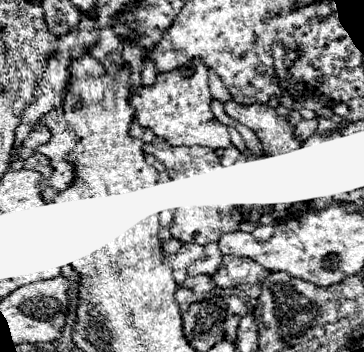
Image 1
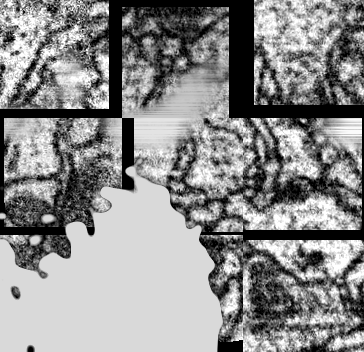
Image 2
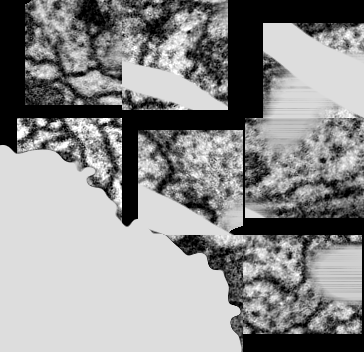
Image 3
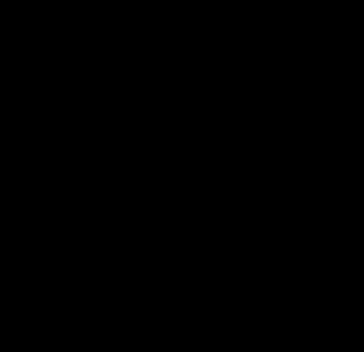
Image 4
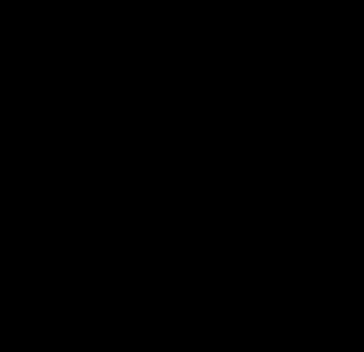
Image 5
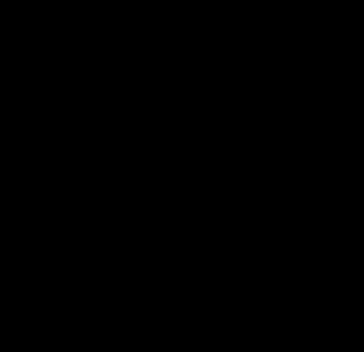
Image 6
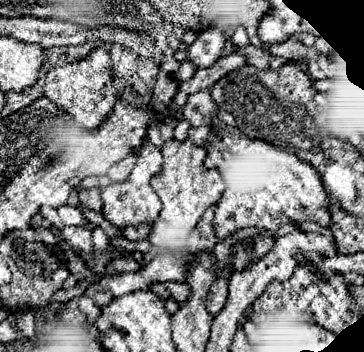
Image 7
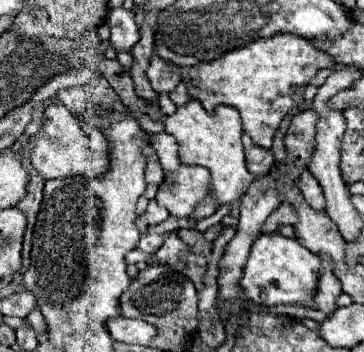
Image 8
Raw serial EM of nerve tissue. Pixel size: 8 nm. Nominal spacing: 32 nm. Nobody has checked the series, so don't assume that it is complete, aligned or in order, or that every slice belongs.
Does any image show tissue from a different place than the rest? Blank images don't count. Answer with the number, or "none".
3

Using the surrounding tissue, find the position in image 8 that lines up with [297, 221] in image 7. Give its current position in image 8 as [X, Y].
[311, 80]

